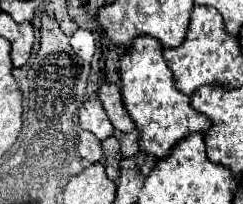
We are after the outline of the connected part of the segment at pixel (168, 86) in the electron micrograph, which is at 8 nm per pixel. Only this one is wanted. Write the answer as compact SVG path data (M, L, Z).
M154 37L134 39L132 49L122 57L120 65L120 91L122 103L134 121L140 135L140 149L156 159L170 155L170 149L188 137L190 133L206 133L210 129L210 119L190 107L190 97L182 95L172 79L172 71L162 59L162 45Z

